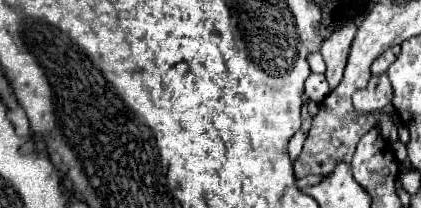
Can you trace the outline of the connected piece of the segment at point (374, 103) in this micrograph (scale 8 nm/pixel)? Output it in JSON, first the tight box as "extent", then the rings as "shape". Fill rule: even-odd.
{"extent":[353,76,391,112],"shape":[[[371,76],[367,88],[355,92],[353,106],[359,112],[379,112],[391,104],[391,82],[387,76]]]}

